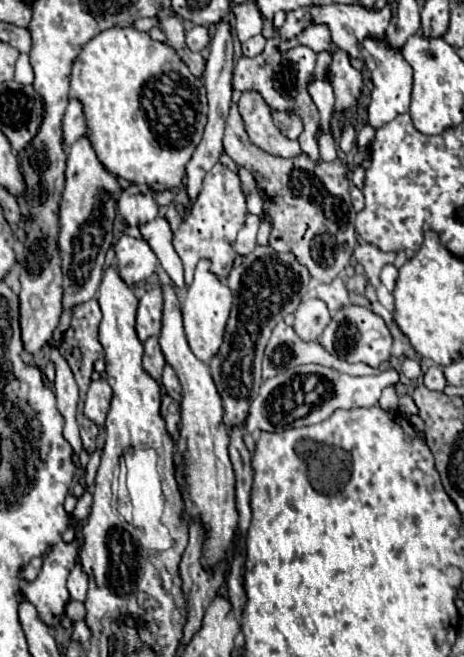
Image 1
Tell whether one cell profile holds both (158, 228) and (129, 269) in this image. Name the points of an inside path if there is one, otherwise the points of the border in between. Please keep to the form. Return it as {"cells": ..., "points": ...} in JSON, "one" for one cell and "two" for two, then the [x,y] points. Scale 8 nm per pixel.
{"cells":"two","points":[[144,239],[154,249],[159,260],[160,270]]}

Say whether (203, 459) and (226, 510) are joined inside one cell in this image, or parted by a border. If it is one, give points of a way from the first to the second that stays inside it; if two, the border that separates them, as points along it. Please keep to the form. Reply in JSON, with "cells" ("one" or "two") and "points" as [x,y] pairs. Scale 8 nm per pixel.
{"cells":"one","points":[[218,497]]}

